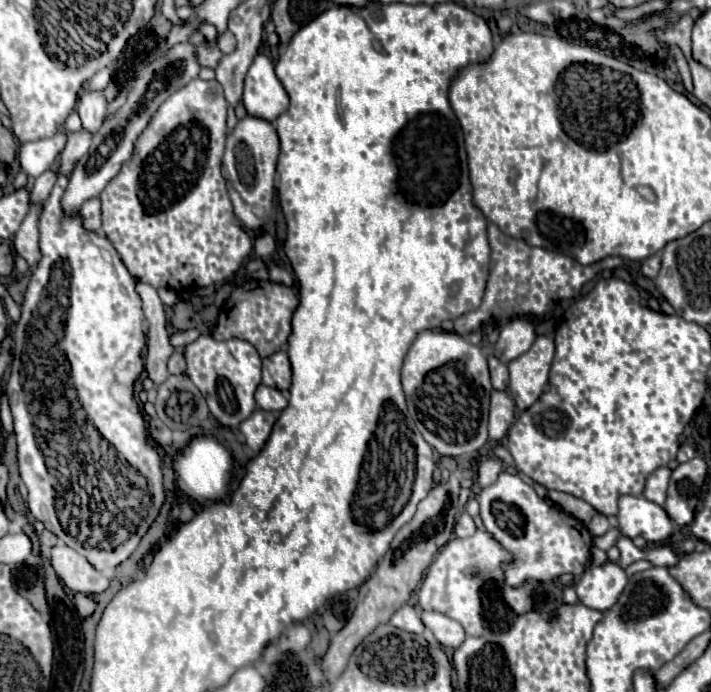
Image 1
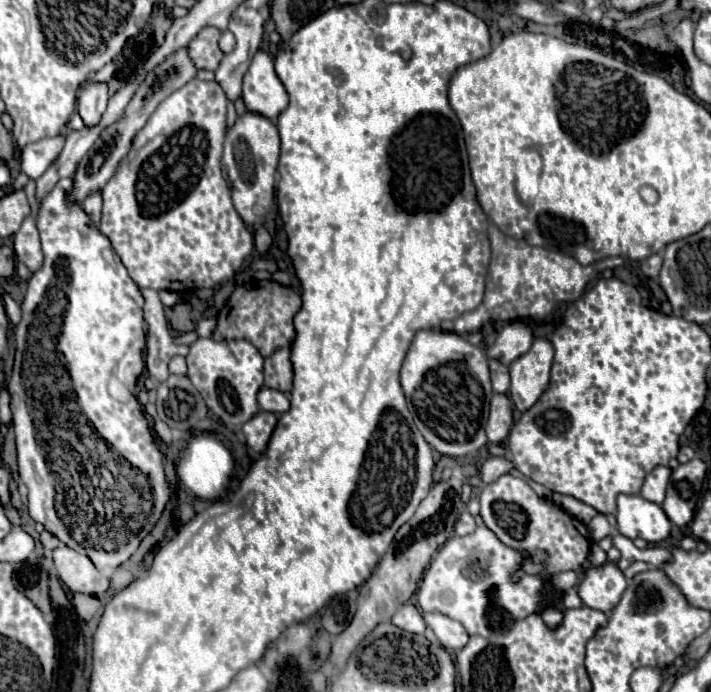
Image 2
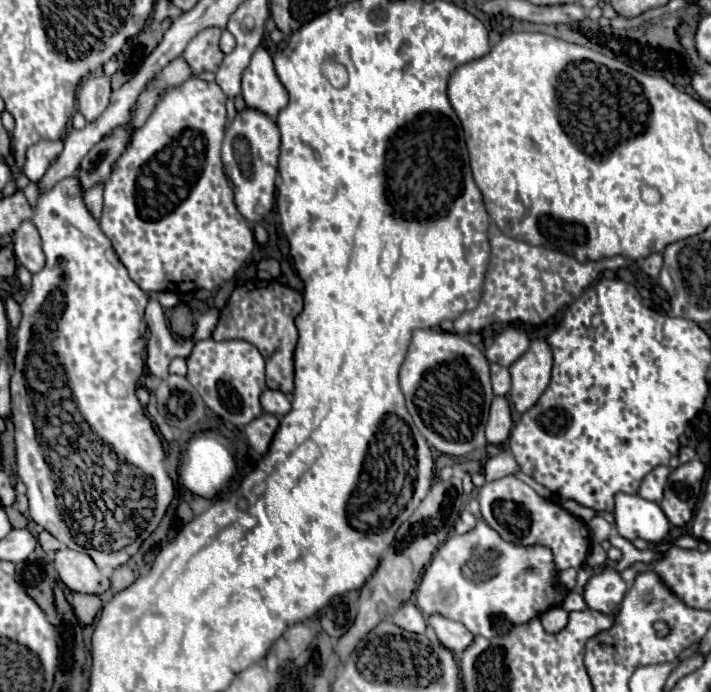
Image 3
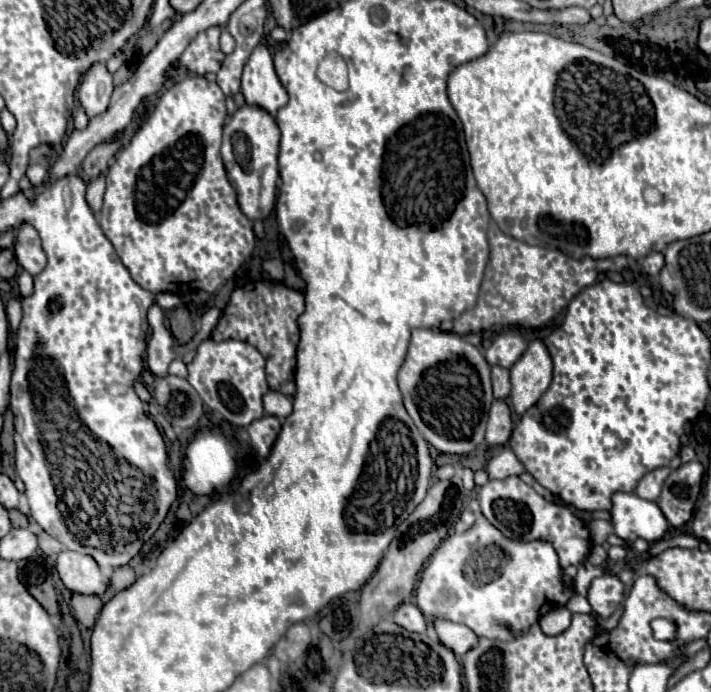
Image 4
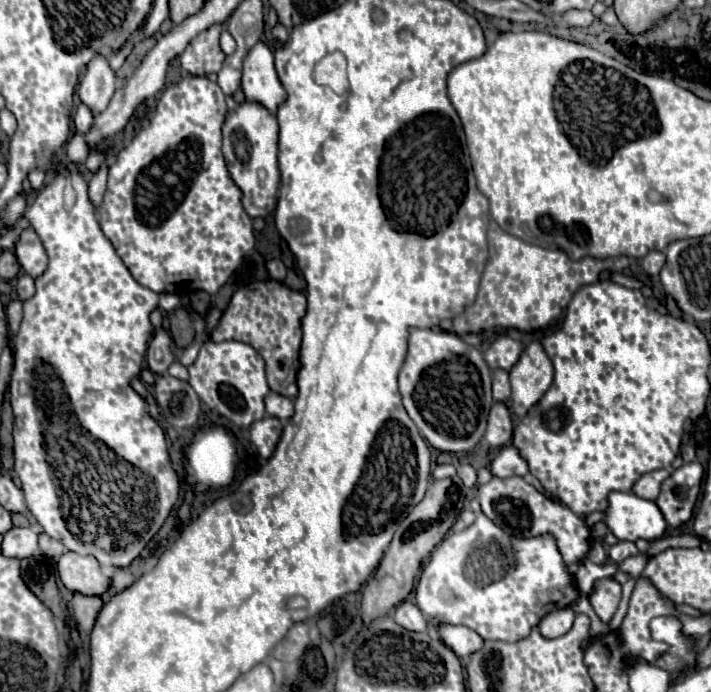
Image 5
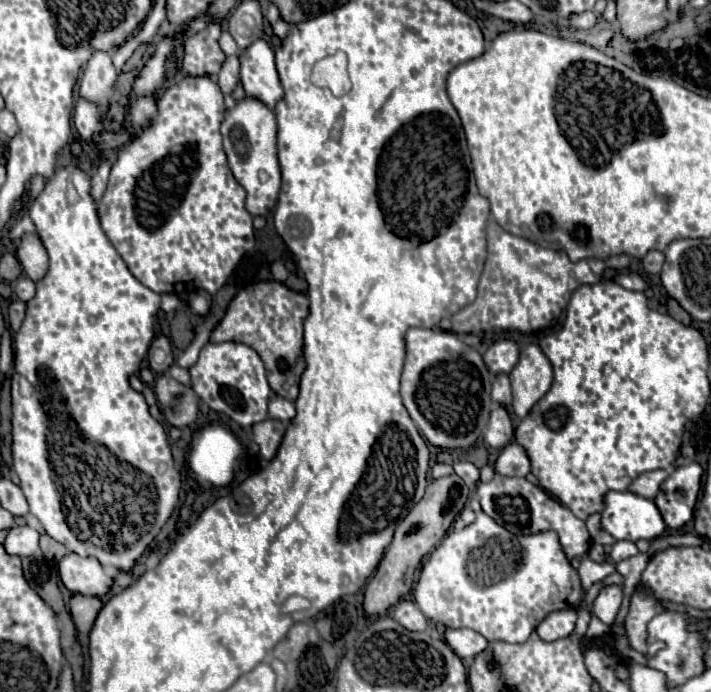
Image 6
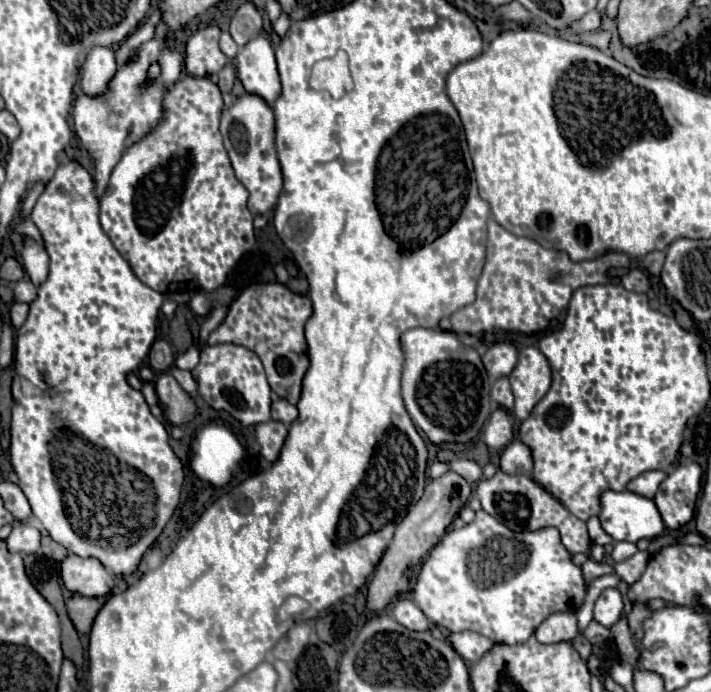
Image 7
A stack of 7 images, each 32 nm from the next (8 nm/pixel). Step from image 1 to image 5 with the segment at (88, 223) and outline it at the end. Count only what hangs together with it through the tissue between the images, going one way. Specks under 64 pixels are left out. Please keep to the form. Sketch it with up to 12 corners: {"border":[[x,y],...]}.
{"border":[[100,168],[88,188],[90,202],[98,208],[106,190],[106,172]]}

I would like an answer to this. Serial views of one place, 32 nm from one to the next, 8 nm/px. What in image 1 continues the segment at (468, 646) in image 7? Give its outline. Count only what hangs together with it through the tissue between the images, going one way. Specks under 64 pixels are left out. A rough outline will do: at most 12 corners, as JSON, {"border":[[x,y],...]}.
{"border":[[420,612],[420,620],[432,630],[444,648],[464,642],[466,632],[444,614]]}

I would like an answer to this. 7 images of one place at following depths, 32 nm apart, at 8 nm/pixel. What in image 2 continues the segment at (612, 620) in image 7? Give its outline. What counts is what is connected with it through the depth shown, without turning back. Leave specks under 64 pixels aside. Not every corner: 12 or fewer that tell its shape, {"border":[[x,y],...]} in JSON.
{"border":[[614,562],[588,568],[578,582],[584,606],[608,614],[626,588]]}

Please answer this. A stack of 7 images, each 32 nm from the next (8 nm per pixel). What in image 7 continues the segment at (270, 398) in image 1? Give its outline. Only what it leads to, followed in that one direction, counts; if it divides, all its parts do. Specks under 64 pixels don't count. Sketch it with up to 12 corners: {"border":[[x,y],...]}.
{"border":[[288,400],[272,402],[272,420],[288,426],[298,410]]}

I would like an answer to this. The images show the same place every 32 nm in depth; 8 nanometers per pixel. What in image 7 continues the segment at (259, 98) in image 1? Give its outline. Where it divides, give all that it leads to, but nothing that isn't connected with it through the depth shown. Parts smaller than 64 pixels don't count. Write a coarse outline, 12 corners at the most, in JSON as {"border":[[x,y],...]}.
{"border":[[250,40],[236,56],[248,94],[266,104],[280,96],[270,42]]}

